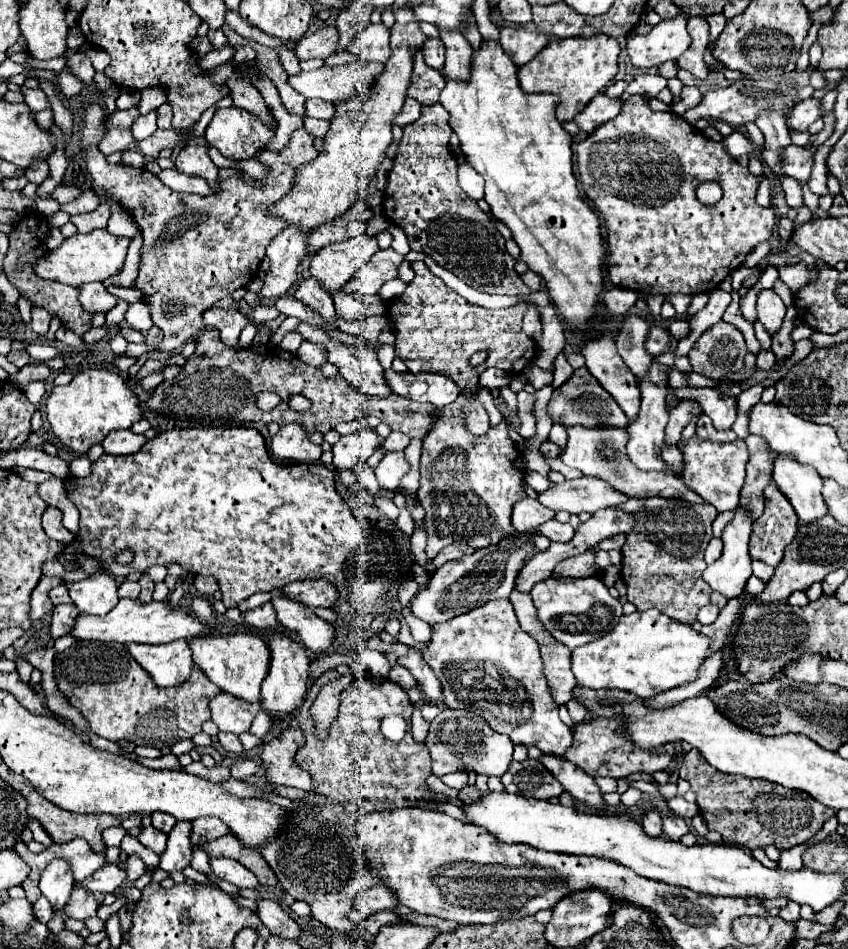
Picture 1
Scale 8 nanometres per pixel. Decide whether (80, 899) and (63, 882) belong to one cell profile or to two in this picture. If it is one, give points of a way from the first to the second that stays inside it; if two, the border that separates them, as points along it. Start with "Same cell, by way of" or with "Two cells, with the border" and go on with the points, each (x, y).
Two cells, with the border (66, 916), (64, 907), (68, 905), (68, 901), (71, 897), (73, 888), (77, 884)

